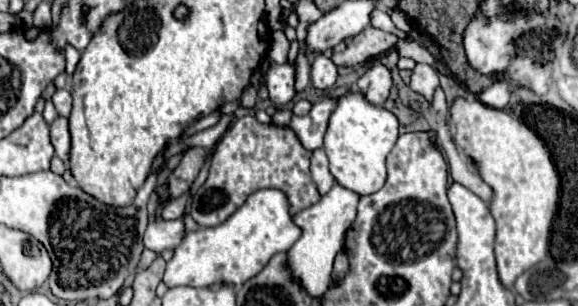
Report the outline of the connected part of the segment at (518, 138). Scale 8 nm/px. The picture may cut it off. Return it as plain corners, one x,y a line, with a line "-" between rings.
457,98
451,106
451,122
457,126
455,144
461,146
465,154
475,162
481,178
495,192
489,210
497,222
497,272
501,284
513,290
515,280
525,270
541,262
549,252
549,232
559,200
557,170
541,138
513,112
489,108
479,100
469,102

